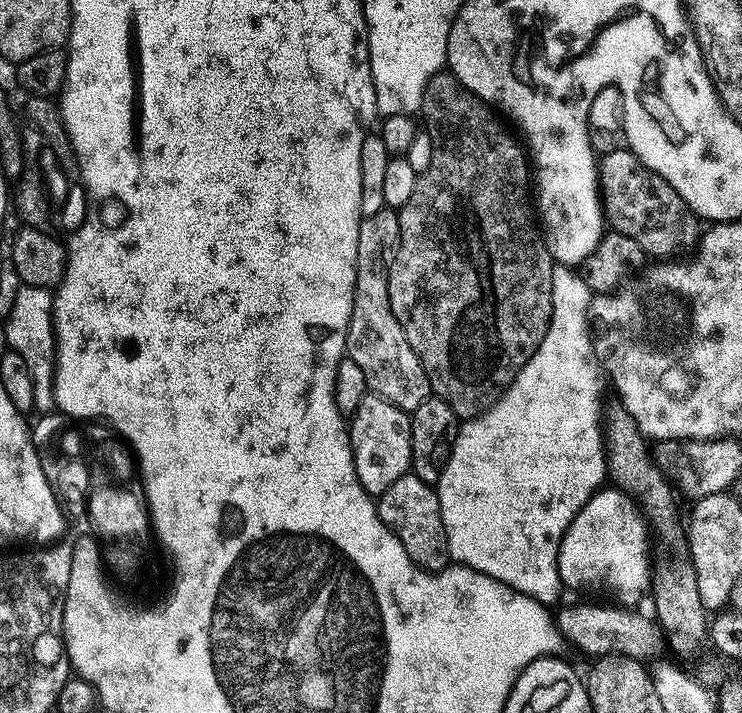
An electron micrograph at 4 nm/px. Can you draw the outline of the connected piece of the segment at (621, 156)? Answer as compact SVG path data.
M627 147L601 155L598 167L602 203L611 231L626 234L626 238L634 238L634 242L638 242L638 246L642 246L645 257L648 258L676 258L679 257L676 256L679 252L689 251L688 253L691 253L699 245L702 235L700 217L690 210L690 206L686 202L682 202L678 190L674 190L674 186L670 186L670 182L666 182L666 178L654 174L654 170L650 170L650 166L642 163Z

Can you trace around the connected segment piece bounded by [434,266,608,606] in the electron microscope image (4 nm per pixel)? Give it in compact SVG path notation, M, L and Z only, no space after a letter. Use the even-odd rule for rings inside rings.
M560 266L553 271L552 274L552 322L548 329L546 330L546 338L542 338L542 342L538 346L538 350L533 354L530 359L526 362L526 366L522 366L522 370L514 378L512 385L504 389L504 393L500 395L500 401L498 401L495 406L490 410L486 410L481 416L473 416L470 420L465 420L459 425L456 441L452 443L452 453L448 455L448 461L446 466L442 470L440 475L440 483L435 485L435 492L437 494L438 502L440 503L440 512L442 526L445 527L445 538L448 543L448 554L449 557L457 565L463 566L465 568L473 568L475 572L481 572L486 574L490 578L494 578L498 582L502 582L506 586L510 586L514 590L518 590L522 594L527 596L533 596L535 600L540 601L541 604L545 606L552 606L552 603L559 598L560 592L562 593L562 585L560 583L560 571L558 570L558 554L560 553L560 543L562 538L566 534L566 530L570 526L570 522L578 514L578 510L582 510L582 506L586 506L586 502L594 495L595 492L605 483L606 477L608 476L608 458L606 455L606 436L600 433L600 415L604 412L604 384L606 388L606 377L600 367L600 361L596 359L596 350L594 347L594 341L592 339L592 334L590 331L590 290L584 284L583 279L579 275L576 276L569 267Z

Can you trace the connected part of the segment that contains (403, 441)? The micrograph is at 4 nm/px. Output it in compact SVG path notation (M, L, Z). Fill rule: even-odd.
M365 394L350 416L352 453L356 463L358 482L368 495L379 498L383 492L410 472L412 466L412 421L409 413L403 412L388 400L375 394Z

